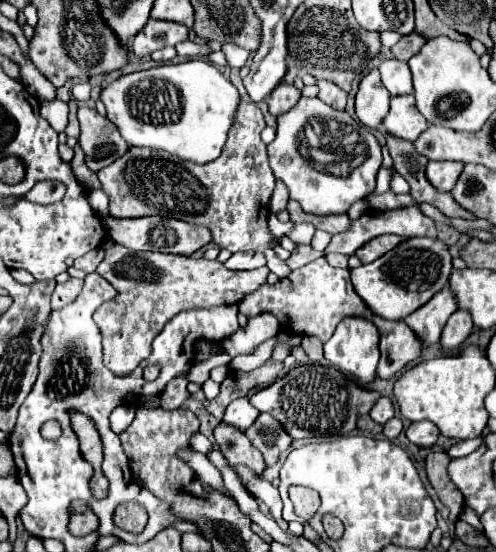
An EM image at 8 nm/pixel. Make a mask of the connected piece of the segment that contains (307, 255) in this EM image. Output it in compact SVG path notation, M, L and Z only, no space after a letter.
M297 245L296 251L291 254L286 263L291 270L294 270L322 256L324 256L323 252L314 250L310 245Z

